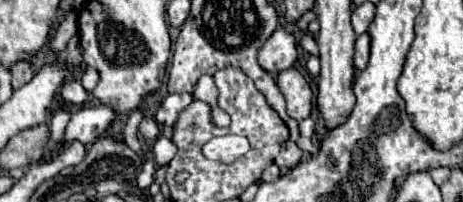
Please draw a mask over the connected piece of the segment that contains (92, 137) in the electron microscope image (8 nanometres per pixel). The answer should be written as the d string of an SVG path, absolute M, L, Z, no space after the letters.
M109 104L99 106L83 106L77 110L67 128L65 128L65 144L71 140L79 140L83 144L95 142L99 136L105 134L105 130L111 126L111 122L117 118L117 112Z

